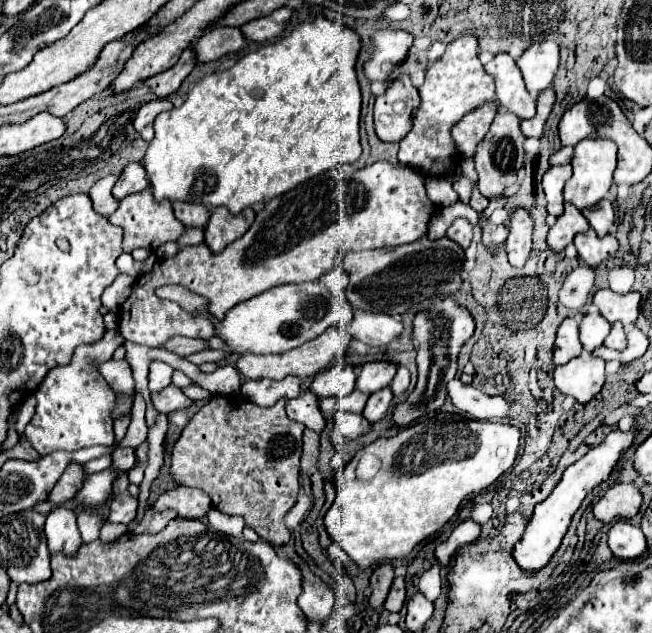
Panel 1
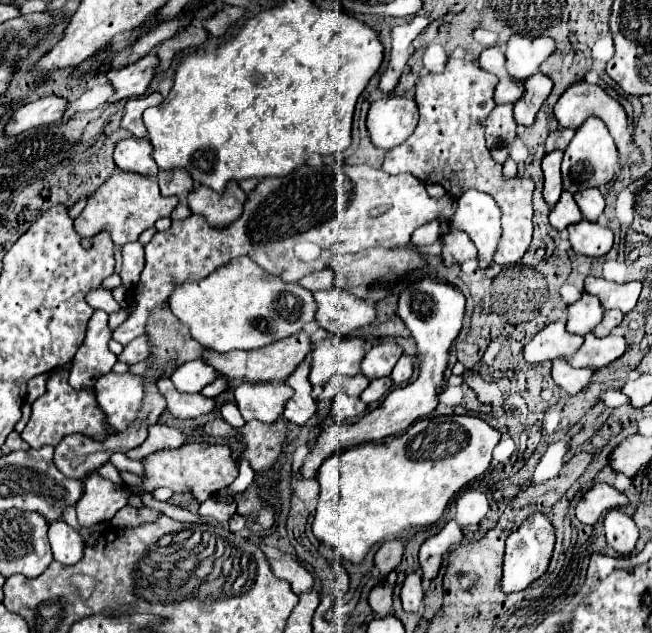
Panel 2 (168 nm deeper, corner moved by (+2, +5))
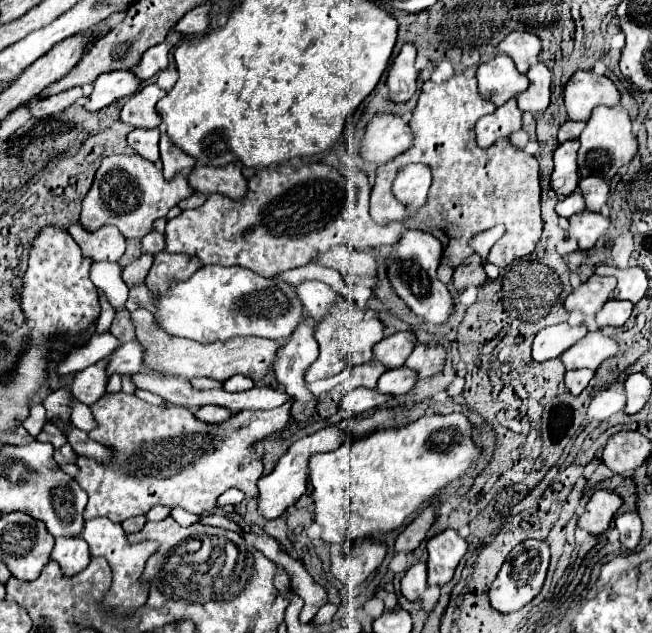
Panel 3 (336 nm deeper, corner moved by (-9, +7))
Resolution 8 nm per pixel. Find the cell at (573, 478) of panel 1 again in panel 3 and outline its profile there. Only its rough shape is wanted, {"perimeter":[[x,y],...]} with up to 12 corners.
{"perimeter":[[515,545],[491,585],[501,613],[521,609],[543,587],[551,549]]}

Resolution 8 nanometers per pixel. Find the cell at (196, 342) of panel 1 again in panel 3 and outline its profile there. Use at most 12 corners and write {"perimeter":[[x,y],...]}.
{"perimeter":[[133,339],[111,355],[107,375],[145,371],[143,345]]}

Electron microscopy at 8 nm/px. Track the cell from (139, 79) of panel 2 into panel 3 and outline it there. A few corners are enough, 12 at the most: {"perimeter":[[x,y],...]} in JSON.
{"perimeter":[[133,69],[97,77],[87,111],[137,93],[141,79]]}

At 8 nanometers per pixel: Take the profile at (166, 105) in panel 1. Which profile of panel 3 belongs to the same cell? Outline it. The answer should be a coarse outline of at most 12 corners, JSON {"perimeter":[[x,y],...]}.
{"perimeter":[[145,85],[121,109],[121,121],[139,129],[159,127],[155,105],[161,87]]}

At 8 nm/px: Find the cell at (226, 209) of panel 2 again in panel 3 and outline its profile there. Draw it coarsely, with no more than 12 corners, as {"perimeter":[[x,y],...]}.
{"perimeter":[[239,161],[227,167],[195,167],[189,185],[203,195],[239,201],[247,179]]}

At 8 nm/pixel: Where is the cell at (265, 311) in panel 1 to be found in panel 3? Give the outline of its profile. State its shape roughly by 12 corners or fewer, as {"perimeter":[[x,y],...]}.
{"perimeter":[[241,265],[201,267],[151,309],[199,343],[289,339],[305,319],[291,283]]}

